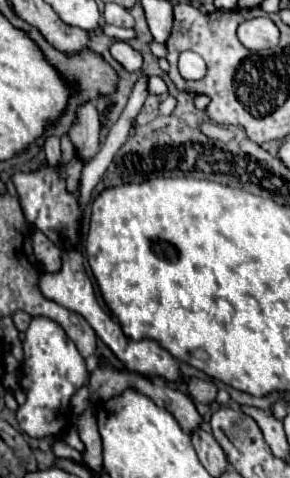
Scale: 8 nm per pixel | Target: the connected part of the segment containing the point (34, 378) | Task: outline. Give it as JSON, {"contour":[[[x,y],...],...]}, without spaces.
{"contour":[[[34,317],[24,339],[24,361],[18,375],[26,403],[16,411],[22,431],[30,437],[56,437],[62,433],[62,415],[70,415],[70,397],[88,383],[88,369],[64,329],[48,317]]]}

